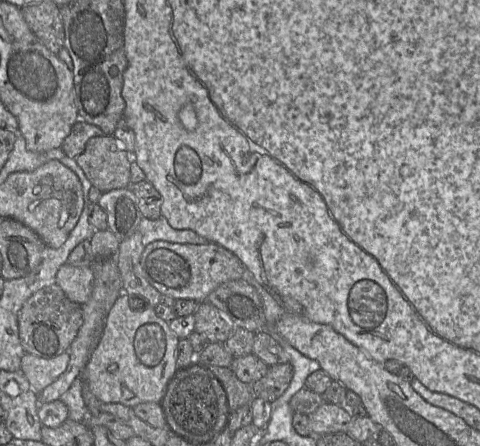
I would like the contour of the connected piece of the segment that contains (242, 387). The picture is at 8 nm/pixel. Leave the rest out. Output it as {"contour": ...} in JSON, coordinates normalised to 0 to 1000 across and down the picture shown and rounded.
{"contour":[[[433,821],[433,825],[471,879],[479,926],[502,910],[523,908],[531,892],[523,863],[498,852],[479,823]]]}

